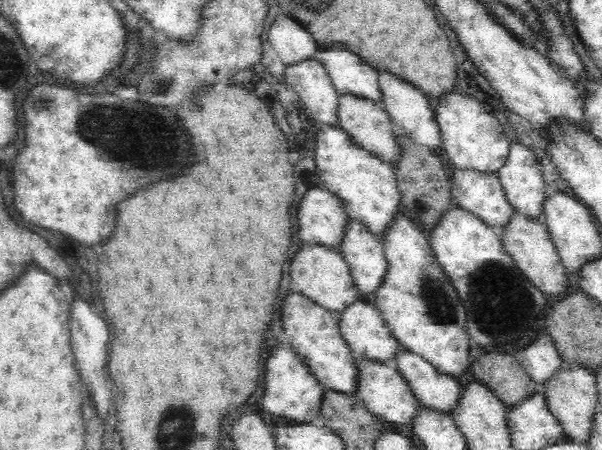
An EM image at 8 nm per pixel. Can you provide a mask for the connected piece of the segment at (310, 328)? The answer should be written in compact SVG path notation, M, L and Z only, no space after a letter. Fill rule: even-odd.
M288 292L280 304L280 322L284 334L290 340L290 348L297 358L317 378L325 389L330 388L344 394L356 392L357 368L348 344L342 339L338 318L331 310L321 307L311 298L298 292Z

